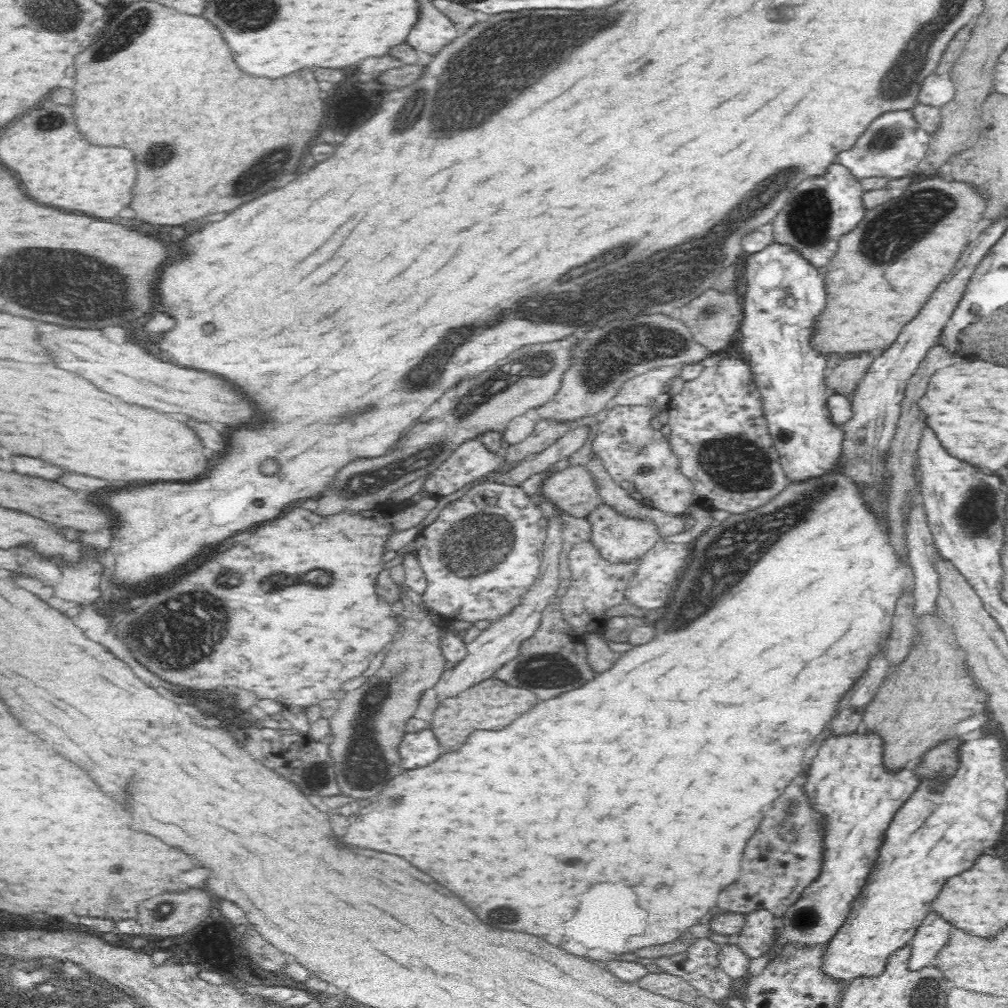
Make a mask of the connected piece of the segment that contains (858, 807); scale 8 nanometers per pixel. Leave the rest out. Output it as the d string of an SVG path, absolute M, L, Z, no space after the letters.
M854 732L854 734L828 734L824 740L818 742L818 750L816 750L816 756L810 760L810 768L808 768L808 780L806 780L806 792L810 792L810 800L814 802L814 807L818 808L820 813L824 813L826 818L826 827L824 830L824 840L825 848L823 852L823 862L822 862L822 874L819 878L809 887L806 887L797 902L790 905L786 911L786 916L782 917L782 920L778 923L781 927L782 934L780 936L775 936L775 938L780 937L778 940L778 945L771 949L772 957L777 953L776 948L780 948L783 944L788 941L800 942L804 944L816 944L816 943L828 943L831 936L835 933L835 930L843 923L846 918L847 912L850 910L850 904L852 904L854 898L858 896L858 893L862 890L862 884L866 882L870 870L872 870L872 864L876 862L876 858L879 856L880 848L884 845L886 831L889 828L893 818L894 813L899 809L899 806L910 796L911 792L914 792L917 784L919 783L918 772L914 770L914 764L909 766L898 767L898 770L888 770L884 766L884 760L882 760L882 754L884 752L884 742L880 738L878 732Z

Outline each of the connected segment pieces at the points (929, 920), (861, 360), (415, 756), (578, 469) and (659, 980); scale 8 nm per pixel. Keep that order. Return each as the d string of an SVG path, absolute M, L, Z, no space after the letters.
M930 910L926 914L922 926L916 928L914 936L910 940L910 969L917 971L922 967L934 964L940 948L946 946L950 932L952 932L952 924Z
M872 351L856 352L852 356L844 356L839 360L838 366L825 372L828 392L840 393L846 397L851 397L857 387L858 381L866 374L872 366L876 354Z
M430 729L415 733L405 733L398 750L402 768L412 770L422 764L430 764L440 756L439 742Z
M586 466L558 467L543 480L539 489L540 498L552 501L561 510L575 517L588 517L589 512L602 505L603 498L597 490L594 476Z
M648 973L636 982L638 986L654 994L682 1000L682 1002L691 1002L698 996L698 991L688 981L670 973Z

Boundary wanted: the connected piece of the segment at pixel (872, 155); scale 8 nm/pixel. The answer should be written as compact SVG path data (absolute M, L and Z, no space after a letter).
M886 112L874 119L850 150L838 154L838 161L856 178L869 176L897 179L913 176L914 168L925 158L932 136L914 120L911 112Z

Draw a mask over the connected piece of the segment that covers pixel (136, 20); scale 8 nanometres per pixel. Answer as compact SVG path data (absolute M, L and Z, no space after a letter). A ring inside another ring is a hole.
M156 2L156 10L154 10L154 12L152 12L152 20L150 20L150 24L149 24L149 23L148 23L148 20L149 20L149 17L148 17L148 12L147 12L147 11L146 11L146 10L141 10L141 11L137 11L137 12L136 12L136 13L135 13L135 14L132 14L132 16L130 16L130 18L128 18L128 19L127 19L127 20L126 20L126 21L125 21L125 23L124 23L124 24L122 24L122 25L121 25L121 26L119 26L119 27L118 27L118 25L115 25L115 26L114 26L114 27L112 27L112 28L113 28L113 29L112 29L112 28L110 28L110 29L111 29L111 30L116 30L116 28L118 28L118 29L117 29L117 30L116 30L116 31L115 31L115 34L114 34L114 35L113 35L113 36L111 36L111 38L109 38L109 39L108 39L108 38L107 38L107 42L106 42L106 39L104 39L104 38L101 38L101 36L98 36L98 37L95 37L95 38L97 38L97 39L95 39L95 40L94 40L94 41L93 41L93 42L95 42L95 43L94 43L94 44L92 44L92 45L90 45L90 47L89 47L89 48L90 48L90 49L91 49L91 51L93 51L93 52L94 52L94 53L95 53L95 52L96 52L96 53L95 53L95 57L94 57L94 60L78 60L78 64L76 64L76 86L74 86L74 98L76 98L76 102L74 102L74 106L76 106L76 110L74 110L74 114L76 114L76 122L78 122L78 128L82 128L82 134L84 134L84 136L86 136L86 140L90 140L90 142L92 142L92 144L126 144L126 148L132 148L132 150L134 150L134 152L138 152L138 180L136 180L136 188L134 188L134 190L136 190L136 192L134 192L134 202L132 202L132 210L136 210L136 212L138 212L138 216L136 216L136 218L140 218L140 220L146 220L146 222L148 222L148 216L150 216L150 222L154 222L154 224L180 224L180 222L186 222L186 220L192 220L192 218L200 218L200 216L210 216L210 214L212 214L212 212L234 212L234 208L238 208L238 204L242 204L242 200L246 200L246 196L234 196L234 188L236 188L236 184L237 184L237 189L238 189L238 192L240 192L240 193L239 193L239 194L241 194L241 195L242 195L242 194L246 194L246 193L248 193L248 192L250 192L250 191L252 191L252 190L254 190L254 189L255 189L255 188L256 188L256 187L257 187L257 186L259 186L259 185L260 185L260 184L262 184L262 183L264 183L264 182L266 182L266 181L268 181L268 180L270 180L270 179L271 179L271 178L273 178L273 177L274 177L274 176L275 176L275 175L276 175L276 174L278 174L278 173L281 173L281 172L282 172L282 171L283 171L283 165L284 165L284 164L285 164L285 163L286 163L286 162L287 162L287 160L288 160L288 159L287 159L287 155L286 155L286 154L285 154L285 153L287 153L287 154L288 154L288 153L290 153L290 155L292 155L292 151L293 151L293 152L295 152L295 153L296 153L296 156L299 156L299 154L301 154L301 151L302 151L302 148L303 148L303 147L304 147L304 146L305 146L305 145L306 145L306 144L307 144L307 142L308 142L308 140L310 140L310 139L311 139L311 140L312 140L312 138L310 138L310 134L312 134L312 132L314 132L314 130L316 130L316 126L318 126L318 124L321 124L321 123L322 123L322 122L320 122L320 114L322 114L322 112L324 112L324 100L322 100L322 98L320 98L320 94L322 94L322 92L320 92L320 86L318 86L318 80L316 80L316 78L314 78L314 72L312 72L312 70L310 70L310 68L304 68L304 78L302 78L302 76L300 76L300 74L298 74L298 72L296 72L296 74L290 74L290 76L280 76L280 78L264 78L264 76L254 76L254 74L248 74L248 72L242 72L242 70L240 70L240 68L238 68L238 64L236 64L236 60L234 60L234 54L232 54L232 50L230 50L230 46L228 46L228 44L226 44L226 40L224 40L224 36L222 36L222 32L220 32L220 30L218 30L218 28L216 28L216 26L214 26L214 23L212 23L212 21L210 21L210 20L208 20L208 19L206 19L206 18L202 18L202 16L200 16L200 15L191 15L191 14L190 14L190 13L188 13L188 14L186 14L186 13L185 13L185 12L180 12L180 11L179 11L179 10L178 10L178 9L175 9L175 8L174 8L174 7L170 7L170 6L166 6L166 5L164 5L164 4L162 4L162 3L158 3L158 2ZM133 33L140 33L140 34L138 34L138 36L136 36L136 38L134 38L134 40L132 40L132 42L130 42L130 44L126 44L126 43L127 43L127 41L128 41L128 38L129 38L129 37L130 37L130 36L132 36L132 34L133 34Z

